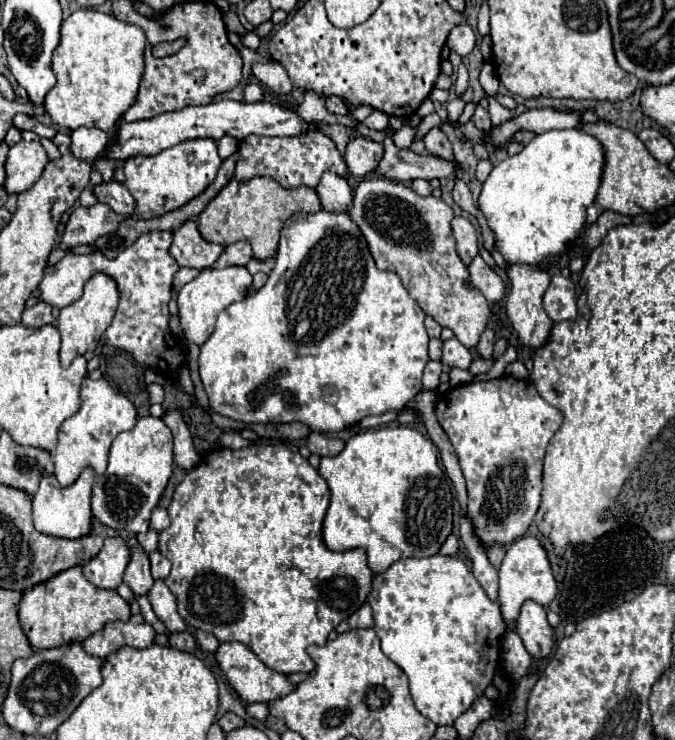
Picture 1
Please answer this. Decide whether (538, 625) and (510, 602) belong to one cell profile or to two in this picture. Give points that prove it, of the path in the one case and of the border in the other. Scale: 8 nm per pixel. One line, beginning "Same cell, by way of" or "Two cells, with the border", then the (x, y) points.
Two cells, with the border (513, 629), (517, 613), (520, 613), (521, 605), (526, 600), (535, 600), (538, 604), (548, 608)

